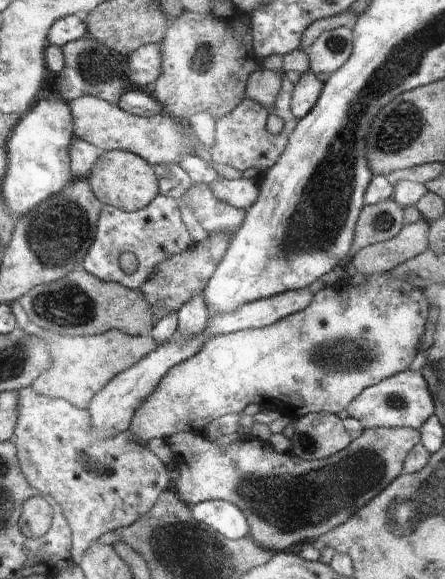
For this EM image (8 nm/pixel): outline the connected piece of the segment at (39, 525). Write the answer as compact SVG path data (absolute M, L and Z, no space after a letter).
M36 495L27 500L23 507L21 520L22 531L27 532L31 538L39 538L49 530L49 524L53 522L53 512L50 503L45 496Z

